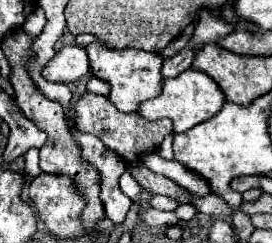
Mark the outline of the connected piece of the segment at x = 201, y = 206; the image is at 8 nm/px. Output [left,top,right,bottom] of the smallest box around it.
[189,193,231,215]

